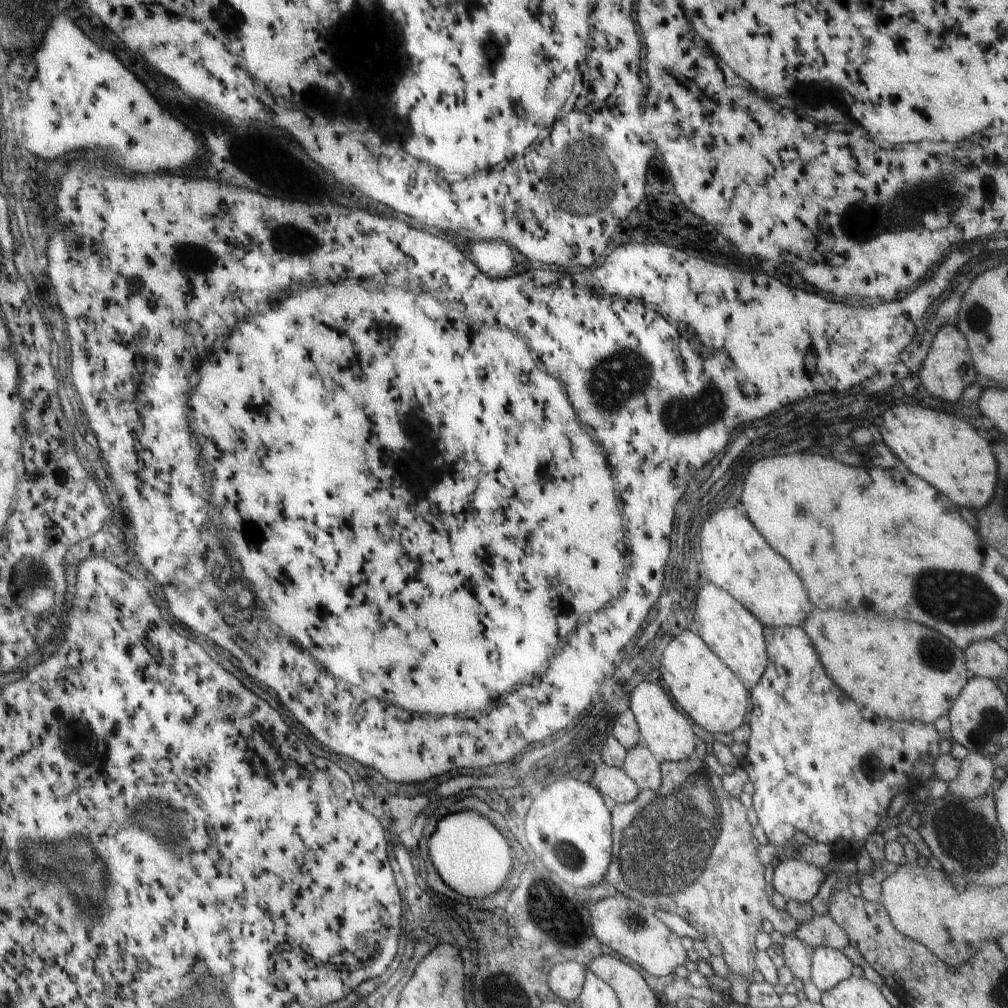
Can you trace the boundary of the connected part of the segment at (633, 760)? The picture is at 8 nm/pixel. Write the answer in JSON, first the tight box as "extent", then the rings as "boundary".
{"extent":[621,744,660,791],"boundary":[[[639,744],[626,750],[621,769],[639,791],[654,791],[660,785],[660,762]]]}

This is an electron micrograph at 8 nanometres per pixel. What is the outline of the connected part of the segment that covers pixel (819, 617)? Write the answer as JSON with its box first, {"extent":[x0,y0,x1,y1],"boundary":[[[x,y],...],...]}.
{"extent":[800,608,967,723],"boundary":[[[813,608],[800,624],[810,638],[817,658],[826,675],[849,698],[877,712],[877,716],[899,721],[919,721],[932,723],[946,714],[952,700],[967,682],[962,649],[951,644],[951,640],[939,636],[935,630],[925,628],[915,622],[905,620],[883,620],[879,616],[855,616],[839,610],[819,610]]]}

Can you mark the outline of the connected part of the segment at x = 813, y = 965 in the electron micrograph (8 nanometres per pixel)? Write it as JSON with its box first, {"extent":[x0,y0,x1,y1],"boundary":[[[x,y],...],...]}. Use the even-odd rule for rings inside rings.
{"extent":[810,947,853,991],"boundary":[[[815,947],[810,956],[810,982],[817,990],[826,991],[851,976],[853,964],[840,950]]]}

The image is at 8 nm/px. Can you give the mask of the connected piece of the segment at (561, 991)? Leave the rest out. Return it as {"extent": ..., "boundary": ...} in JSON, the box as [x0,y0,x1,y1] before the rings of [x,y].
{"extent":[546,962,584,1002],"boundary":[[[559,962],[549,970],[546,985],[555,999],[562,1002],[571,1002],[578,997],[584,979],[584,966],[576,962]]]}

